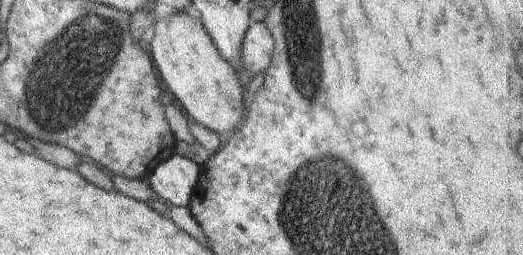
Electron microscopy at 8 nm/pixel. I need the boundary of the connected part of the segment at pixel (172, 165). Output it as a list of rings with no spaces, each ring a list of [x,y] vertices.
[[[183,150],[160,163],[148,177],[151,189],[166,204],[187,207],[196,192],[201,164],[184,157]]]

